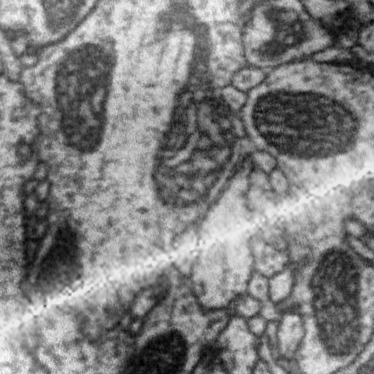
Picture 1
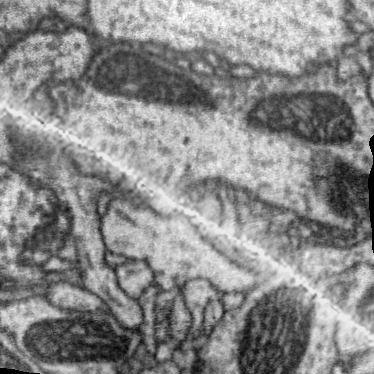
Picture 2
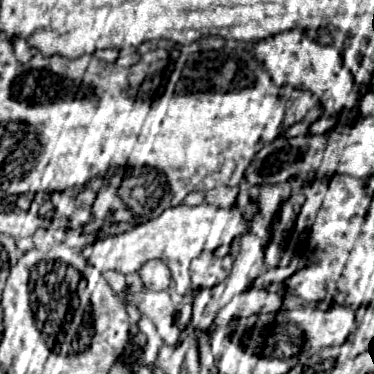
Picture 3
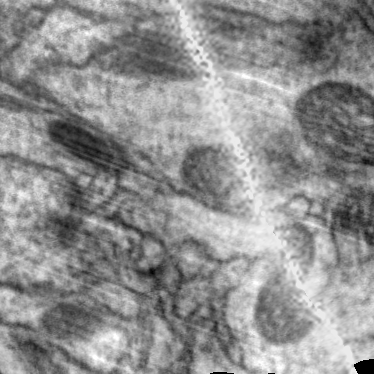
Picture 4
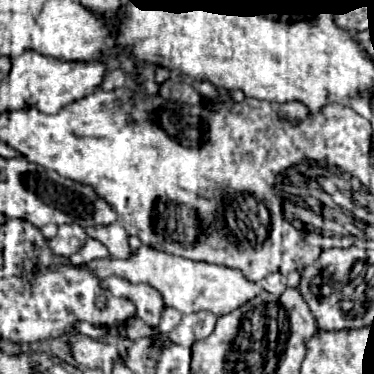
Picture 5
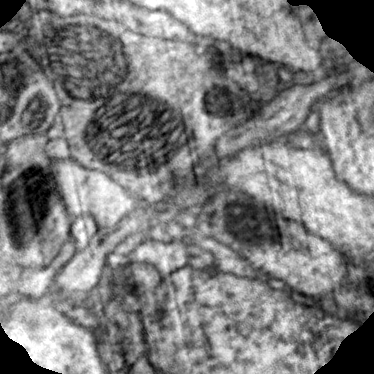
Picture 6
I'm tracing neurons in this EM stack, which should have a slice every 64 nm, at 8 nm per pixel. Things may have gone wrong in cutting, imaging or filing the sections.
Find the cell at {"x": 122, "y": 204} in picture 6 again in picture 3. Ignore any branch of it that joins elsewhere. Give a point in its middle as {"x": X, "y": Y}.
{"x": 177, "y": 235}

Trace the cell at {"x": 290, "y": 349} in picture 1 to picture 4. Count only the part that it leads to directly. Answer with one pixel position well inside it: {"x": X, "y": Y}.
{"x": 122, "y": 300}

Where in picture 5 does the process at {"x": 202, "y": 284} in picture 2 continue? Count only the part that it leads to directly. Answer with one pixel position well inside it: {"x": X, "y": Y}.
{"x": 149, "y": 303}

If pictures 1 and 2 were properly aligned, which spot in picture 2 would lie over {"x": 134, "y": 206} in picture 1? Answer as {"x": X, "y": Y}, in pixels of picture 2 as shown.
{"x": 190, "y": 157}

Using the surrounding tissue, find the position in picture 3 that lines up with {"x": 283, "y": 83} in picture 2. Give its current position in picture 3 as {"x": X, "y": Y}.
{"x": 78, "y": 59}

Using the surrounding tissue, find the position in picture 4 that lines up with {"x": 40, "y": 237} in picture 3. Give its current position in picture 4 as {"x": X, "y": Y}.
{"x": 301, "y": 202}

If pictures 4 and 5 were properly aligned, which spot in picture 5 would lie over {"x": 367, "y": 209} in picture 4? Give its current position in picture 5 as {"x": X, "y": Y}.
{"x": 343, "y": 285}

